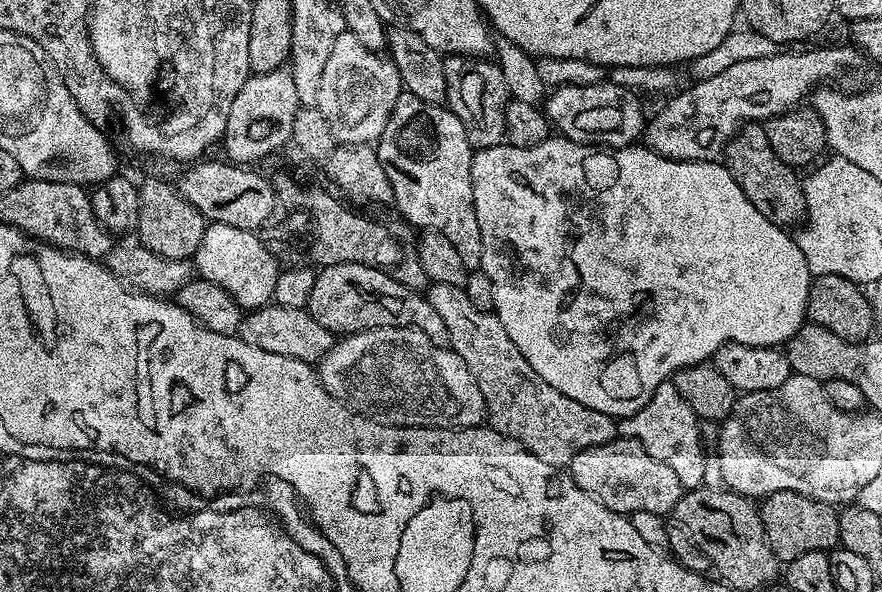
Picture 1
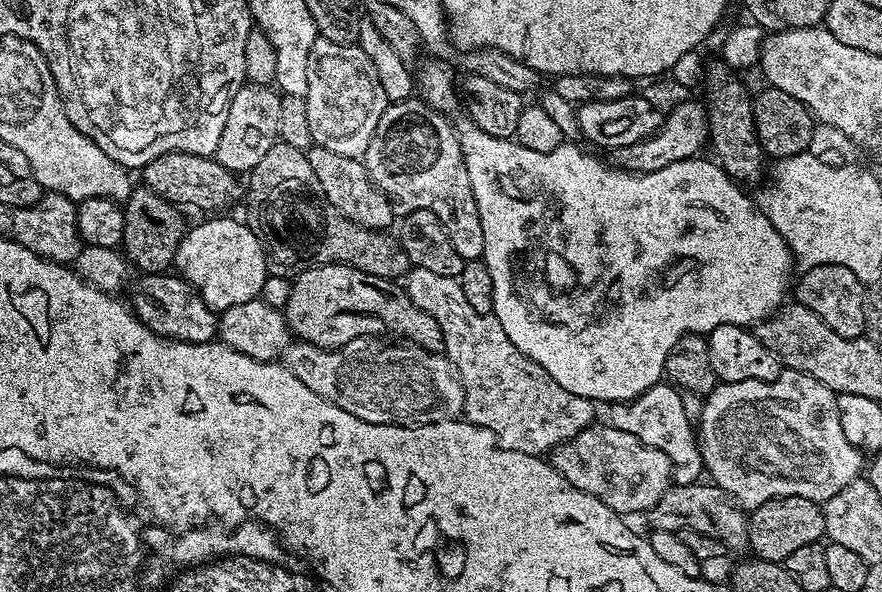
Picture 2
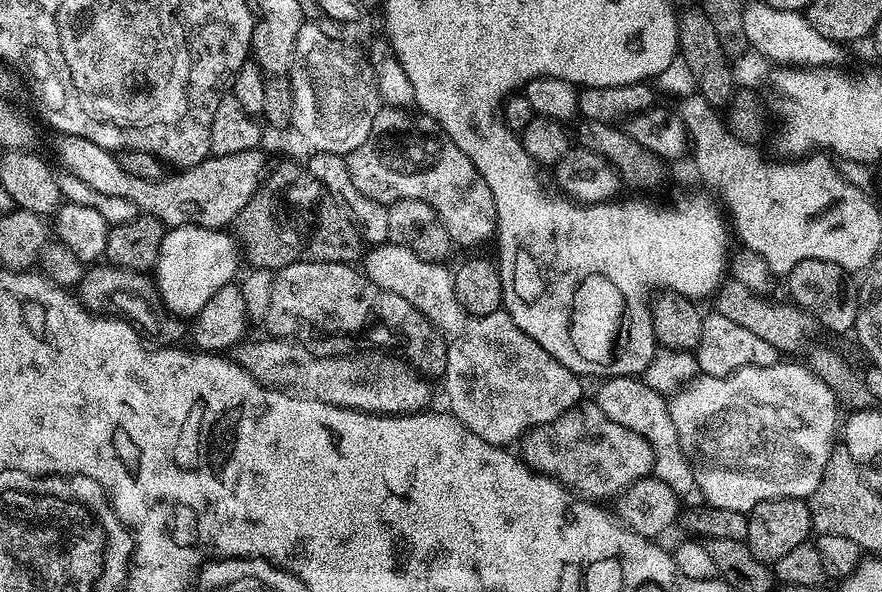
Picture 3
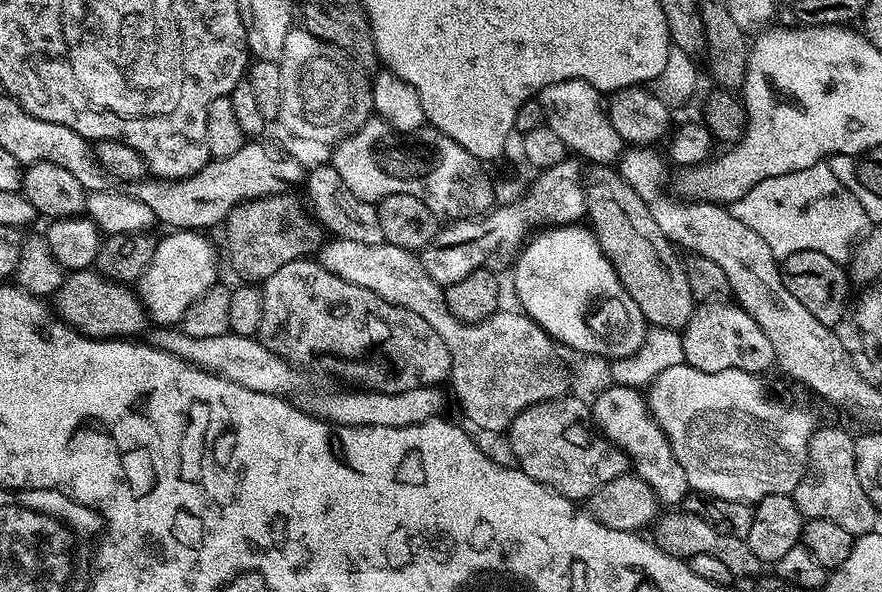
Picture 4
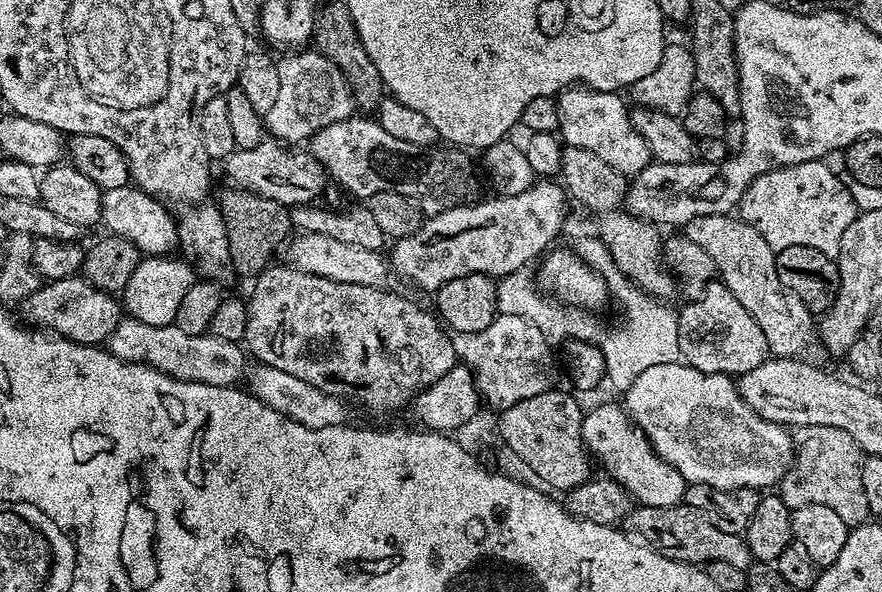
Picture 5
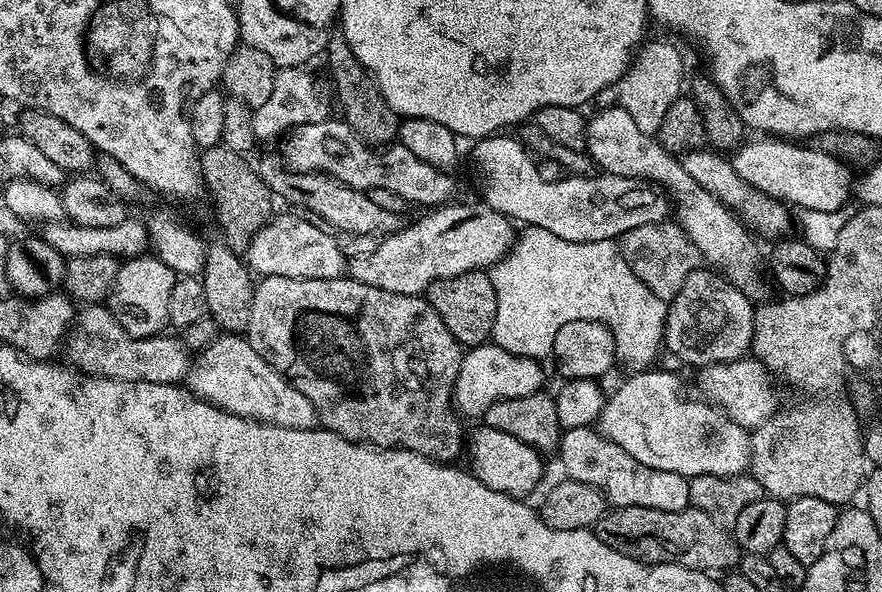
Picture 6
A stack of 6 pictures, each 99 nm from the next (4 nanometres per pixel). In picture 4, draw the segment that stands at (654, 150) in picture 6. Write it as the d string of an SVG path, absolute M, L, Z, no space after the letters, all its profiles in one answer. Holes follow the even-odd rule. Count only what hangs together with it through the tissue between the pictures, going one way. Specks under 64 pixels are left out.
M568 79L540 88L536 99L542 108L544 123L562 139L571 153L581 159L600 164L615 159L620 150L621 138L610 126L603 107L598 104L598 90L585 80Z

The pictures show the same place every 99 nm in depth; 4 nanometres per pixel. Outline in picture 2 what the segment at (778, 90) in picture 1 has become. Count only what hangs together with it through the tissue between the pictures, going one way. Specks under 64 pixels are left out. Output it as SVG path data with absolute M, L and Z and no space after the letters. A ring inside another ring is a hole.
M689 98L663 117L660 128L652 136L630 146L611 149L610 160L623 172L650 174L654 170L666 170L666 166L671 166L673 162L699 157L708 143L708 109L701 101L699 104L695 98Z

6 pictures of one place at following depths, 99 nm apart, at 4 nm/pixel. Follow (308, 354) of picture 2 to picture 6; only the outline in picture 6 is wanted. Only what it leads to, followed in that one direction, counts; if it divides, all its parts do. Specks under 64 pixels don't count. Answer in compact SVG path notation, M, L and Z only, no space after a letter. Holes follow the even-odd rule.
M86 304L77 311L67 341L67 363L86 376L101 376L122 382L154 382L179 385L187 377L190 352L182 340L161 334L159 336L131 336L122 330L104 304Z

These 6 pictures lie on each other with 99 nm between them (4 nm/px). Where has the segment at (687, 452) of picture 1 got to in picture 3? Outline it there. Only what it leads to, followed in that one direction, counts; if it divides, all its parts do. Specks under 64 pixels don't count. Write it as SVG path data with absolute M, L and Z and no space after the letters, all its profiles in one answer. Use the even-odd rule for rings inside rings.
M609 376L601 384L604 385L597 390L594 403L600 407L602 414L606 414L606 418L618 422L618 426L626 426L626 430L634 430L634 434L650 442L654 450L656 477L666 482L666 486L670 486L670 490L674 490L681 498L687 497L687 492L695 493L694 470L682 450L682 442L678 442L678 430L674 430L674 418L670 418L666 397L646 386L643 379L634 376Z

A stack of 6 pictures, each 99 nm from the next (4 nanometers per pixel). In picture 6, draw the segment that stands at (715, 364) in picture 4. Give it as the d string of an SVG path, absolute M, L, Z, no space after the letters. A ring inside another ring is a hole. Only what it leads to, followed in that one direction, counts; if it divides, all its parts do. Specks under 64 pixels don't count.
M704 266L697 268L690 274L690 278L686 278L686 282L682 282L682 290L678 290L676 297L668 304L668 317L664 327L667 351L676 355L685 365L703 366L741 359L751 349L754 327L754 304L744 296L747 295L719 271Z

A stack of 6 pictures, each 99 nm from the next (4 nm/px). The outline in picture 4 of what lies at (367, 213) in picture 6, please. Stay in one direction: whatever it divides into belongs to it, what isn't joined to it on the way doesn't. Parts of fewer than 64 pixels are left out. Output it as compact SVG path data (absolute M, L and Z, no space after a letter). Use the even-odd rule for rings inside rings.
M245 142L238 154L221 160L209 159L207 166L193 176L182 180L161 180L149 178L138 184L127 185L127 195L138 198L145 206L150 206L157 221L172 230L208 230L223 225L230 210L248 200L257 200L263 196L275 196L285 191L284 180L296 176L296 164L284 156L275 156L262 142Z

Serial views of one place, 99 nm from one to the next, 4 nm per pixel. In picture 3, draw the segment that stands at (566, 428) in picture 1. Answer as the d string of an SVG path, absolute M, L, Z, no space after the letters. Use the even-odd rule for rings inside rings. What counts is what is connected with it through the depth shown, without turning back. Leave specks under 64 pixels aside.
M381 244L371 252L372 256L365 257L362 262L363 271L382 290L390 290L390 294L398 294L398 298L406 298L414 310L418 310L442 334L446 342L448 357L446 370L442 377L444 392L448 395L447 411L459 418L470 429L476 432L478 438L497 446L512 446L532 429L554 422L566 410L581 403L584 392L581 377L569 368L562 366L538 342L531 340L501 310L485 316L471 316L458 302L454 294L454 278L449 269L444 269L443 263L435 264L418 258L418 254L410 254L406 246L397 244Z

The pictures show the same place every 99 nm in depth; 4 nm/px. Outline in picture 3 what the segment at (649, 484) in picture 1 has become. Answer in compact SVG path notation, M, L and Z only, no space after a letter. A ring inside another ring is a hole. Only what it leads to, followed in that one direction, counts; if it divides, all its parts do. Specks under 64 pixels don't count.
M594 402L575 404L549 424L532 429L523 437L522 459L541 476L550 476L585 500L615 501L639 480L653 475L654 450L646 438L606 418Z

